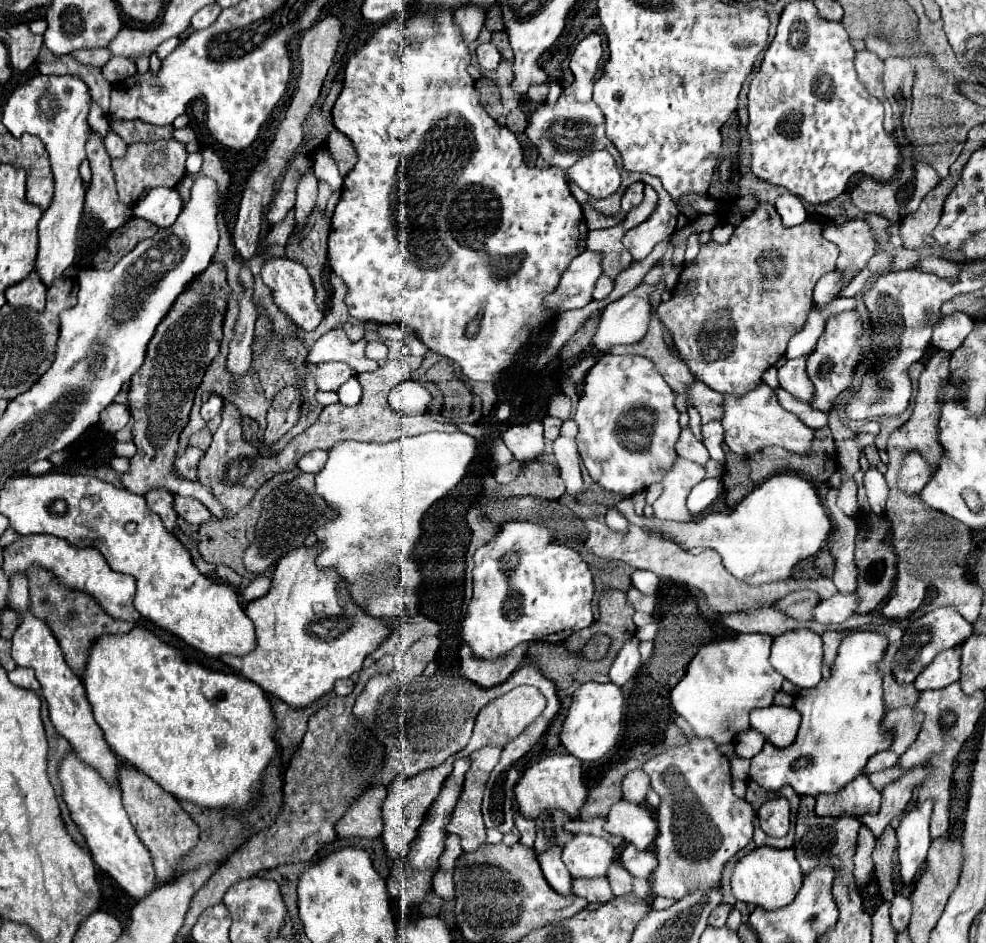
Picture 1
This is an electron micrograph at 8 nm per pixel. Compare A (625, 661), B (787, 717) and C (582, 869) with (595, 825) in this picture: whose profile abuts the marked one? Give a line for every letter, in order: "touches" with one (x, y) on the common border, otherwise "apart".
A: apart
B: apart
C: touches (598, 836)

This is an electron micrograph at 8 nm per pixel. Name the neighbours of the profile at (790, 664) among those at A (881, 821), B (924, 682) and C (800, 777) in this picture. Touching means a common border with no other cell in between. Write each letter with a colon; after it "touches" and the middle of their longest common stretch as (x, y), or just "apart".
A: apart
B: apart
C: touches (811, 687)

